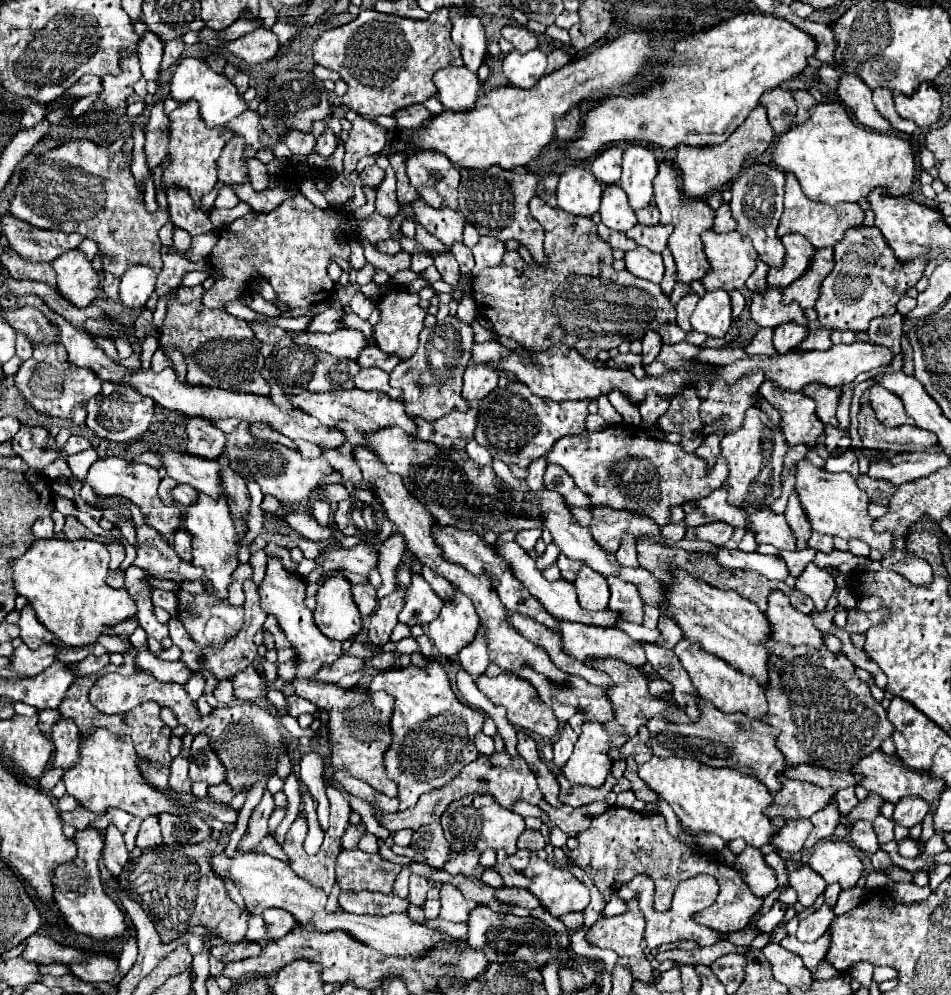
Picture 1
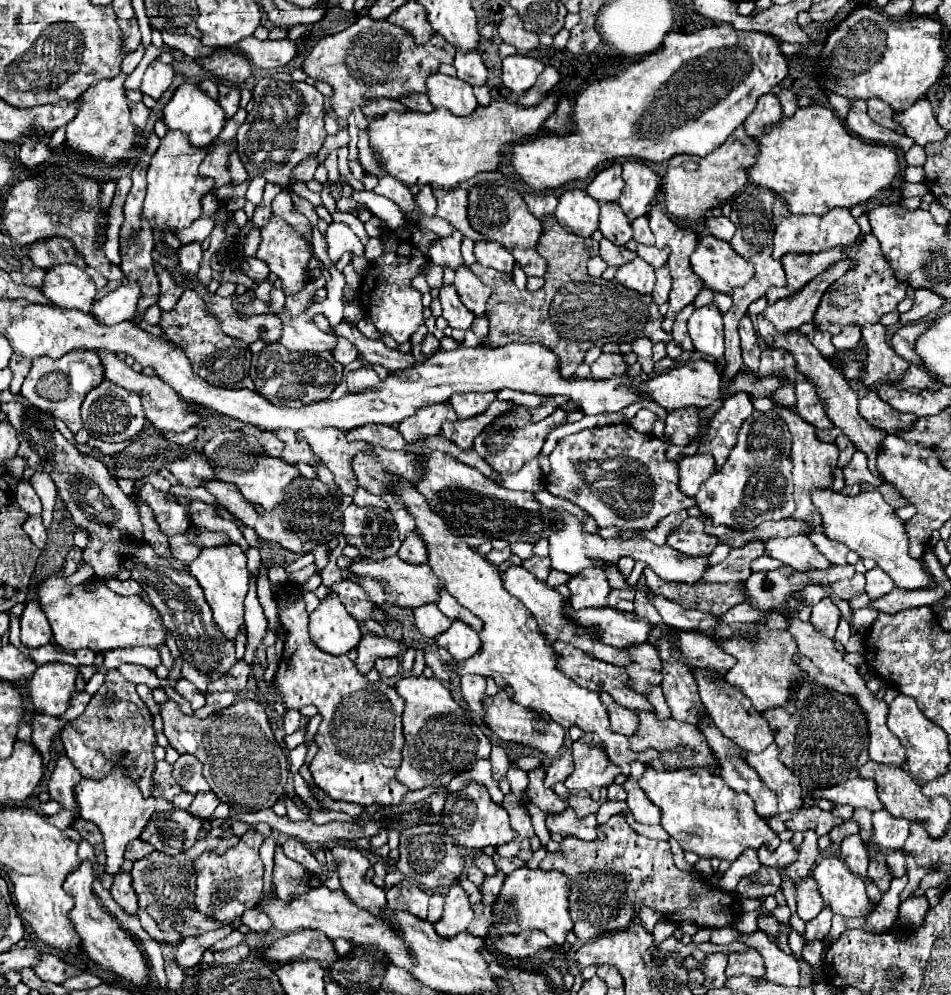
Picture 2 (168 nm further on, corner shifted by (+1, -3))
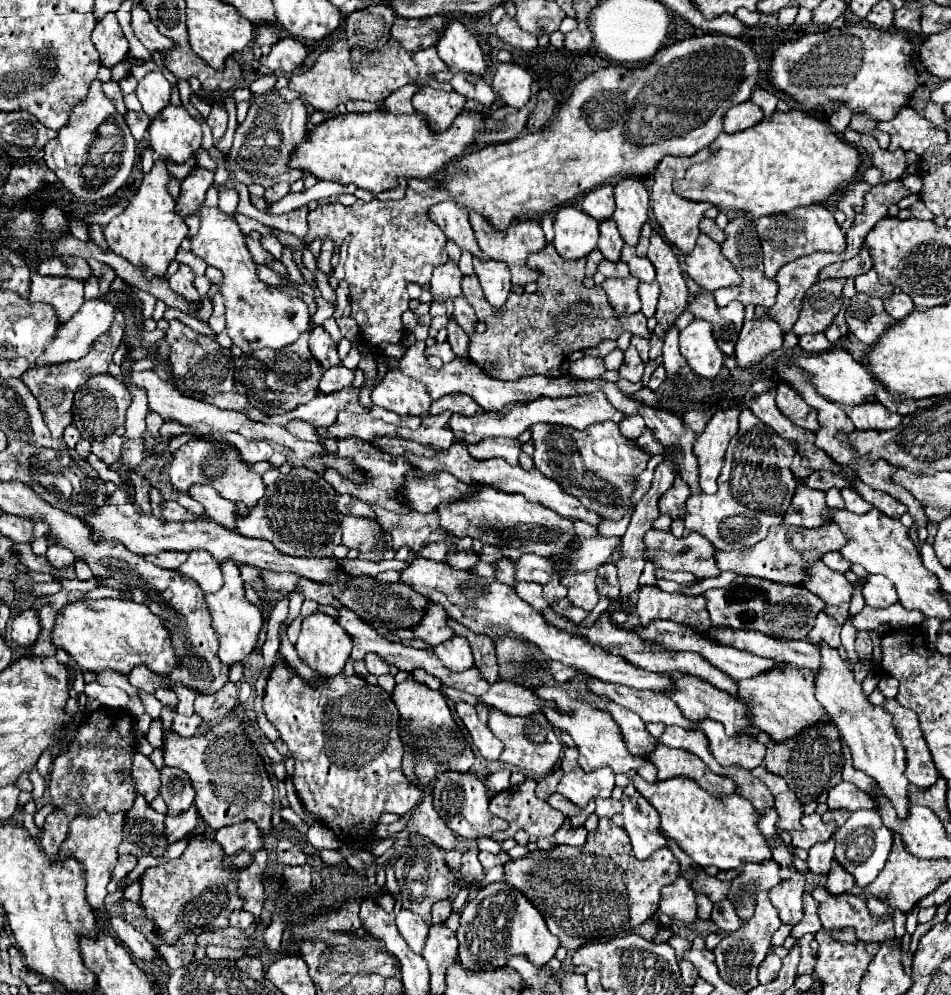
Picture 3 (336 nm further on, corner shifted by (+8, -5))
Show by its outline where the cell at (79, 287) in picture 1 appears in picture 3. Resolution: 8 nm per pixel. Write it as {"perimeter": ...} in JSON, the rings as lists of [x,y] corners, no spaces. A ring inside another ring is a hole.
{"perimeter":[[[32,274],[28,300],[40,300],[52,304],[60,324],[68,322],[84,304],[84,282],[70,278],[54,278]]]}

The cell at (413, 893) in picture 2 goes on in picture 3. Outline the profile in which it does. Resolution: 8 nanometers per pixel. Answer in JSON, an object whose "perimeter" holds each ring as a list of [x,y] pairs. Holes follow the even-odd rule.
{"perimeter":[[[402,908],[396,914],[396,926],[398,926],[400,934],[404,936],[404,940],[408,942],[408,946],[416,954],[422,954],[424,942],[426,942],[426,936],[428,936],[428,926],[424,924],[422,916],[416,916],[416,914],[412,914],[412,912]]]}

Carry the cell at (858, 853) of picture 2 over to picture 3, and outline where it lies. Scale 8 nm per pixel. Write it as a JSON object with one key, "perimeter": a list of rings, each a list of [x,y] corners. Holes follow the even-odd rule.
{"perimeter":[[[832,862],[824,886],[826,886],[826,890],[828,890],[830,894],[840,896],[840,894],[848,894],[848,892],[852,892],[852,888],[854,888],[856,884],[854,884],[854,878],[852,878],[840,864]]]}

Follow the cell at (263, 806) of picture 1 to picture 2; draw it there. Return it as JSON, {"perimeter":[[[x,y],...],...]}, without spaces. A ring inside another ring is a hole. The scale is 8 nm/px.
{"perimeter":[[[249,830],[241,836],[239,844],[229,848],[223,856],[219,854],[201,854],[193,864],[197,870],[197,890],[195,906],[199,912],[209,914],[221,922],[231,922],[241,916],[245,910],[257,906],[263,894],[263,862],[259,858],[259,846],[263,836],[257,830]]]}

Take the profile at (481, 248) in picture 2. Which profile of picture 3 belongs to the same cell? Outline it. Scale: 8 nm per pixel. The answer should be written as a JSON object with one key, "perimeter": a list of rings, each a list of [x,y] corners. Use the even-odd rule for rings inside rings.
{"perimeter":[[[474,258],[474,272],[480,280],[480,286],[484,290],[484,298],[500,308],[508,294],[510,294],[510,272],[508,266],[504,262],[496,262],[496,260],[480,260]]]}

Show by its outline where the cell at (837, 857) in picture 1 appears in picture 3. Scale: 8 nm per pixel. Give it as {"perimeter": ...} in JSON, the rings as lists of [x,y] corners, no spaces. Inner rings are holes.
{"perimeter":[[[816,888],[812,896],[820,904],[818,914],[824,928],[828,930],[854,928],[856,938],[860,942],[884,944],[888,940],[894,940],[894,910],[890,906],[886,905],[889,911],[886,922],[874,924],[864,900],[858,896],[848,896],[848,894],[830,896],[824,888]]]}

